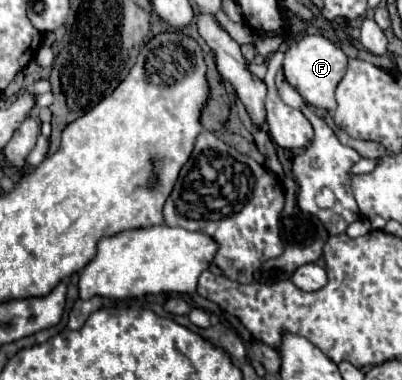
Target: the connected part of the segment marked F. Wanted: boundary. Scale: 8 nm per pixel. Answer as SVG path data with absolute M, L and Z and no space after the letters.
M315 33L315 35L305 35L303 39L295 41L283 59L283 69L285 77L291 87L313 107L333 111L337 107L335 103L335 87L343 79L347 71L347 55L337 47L329 37Z

